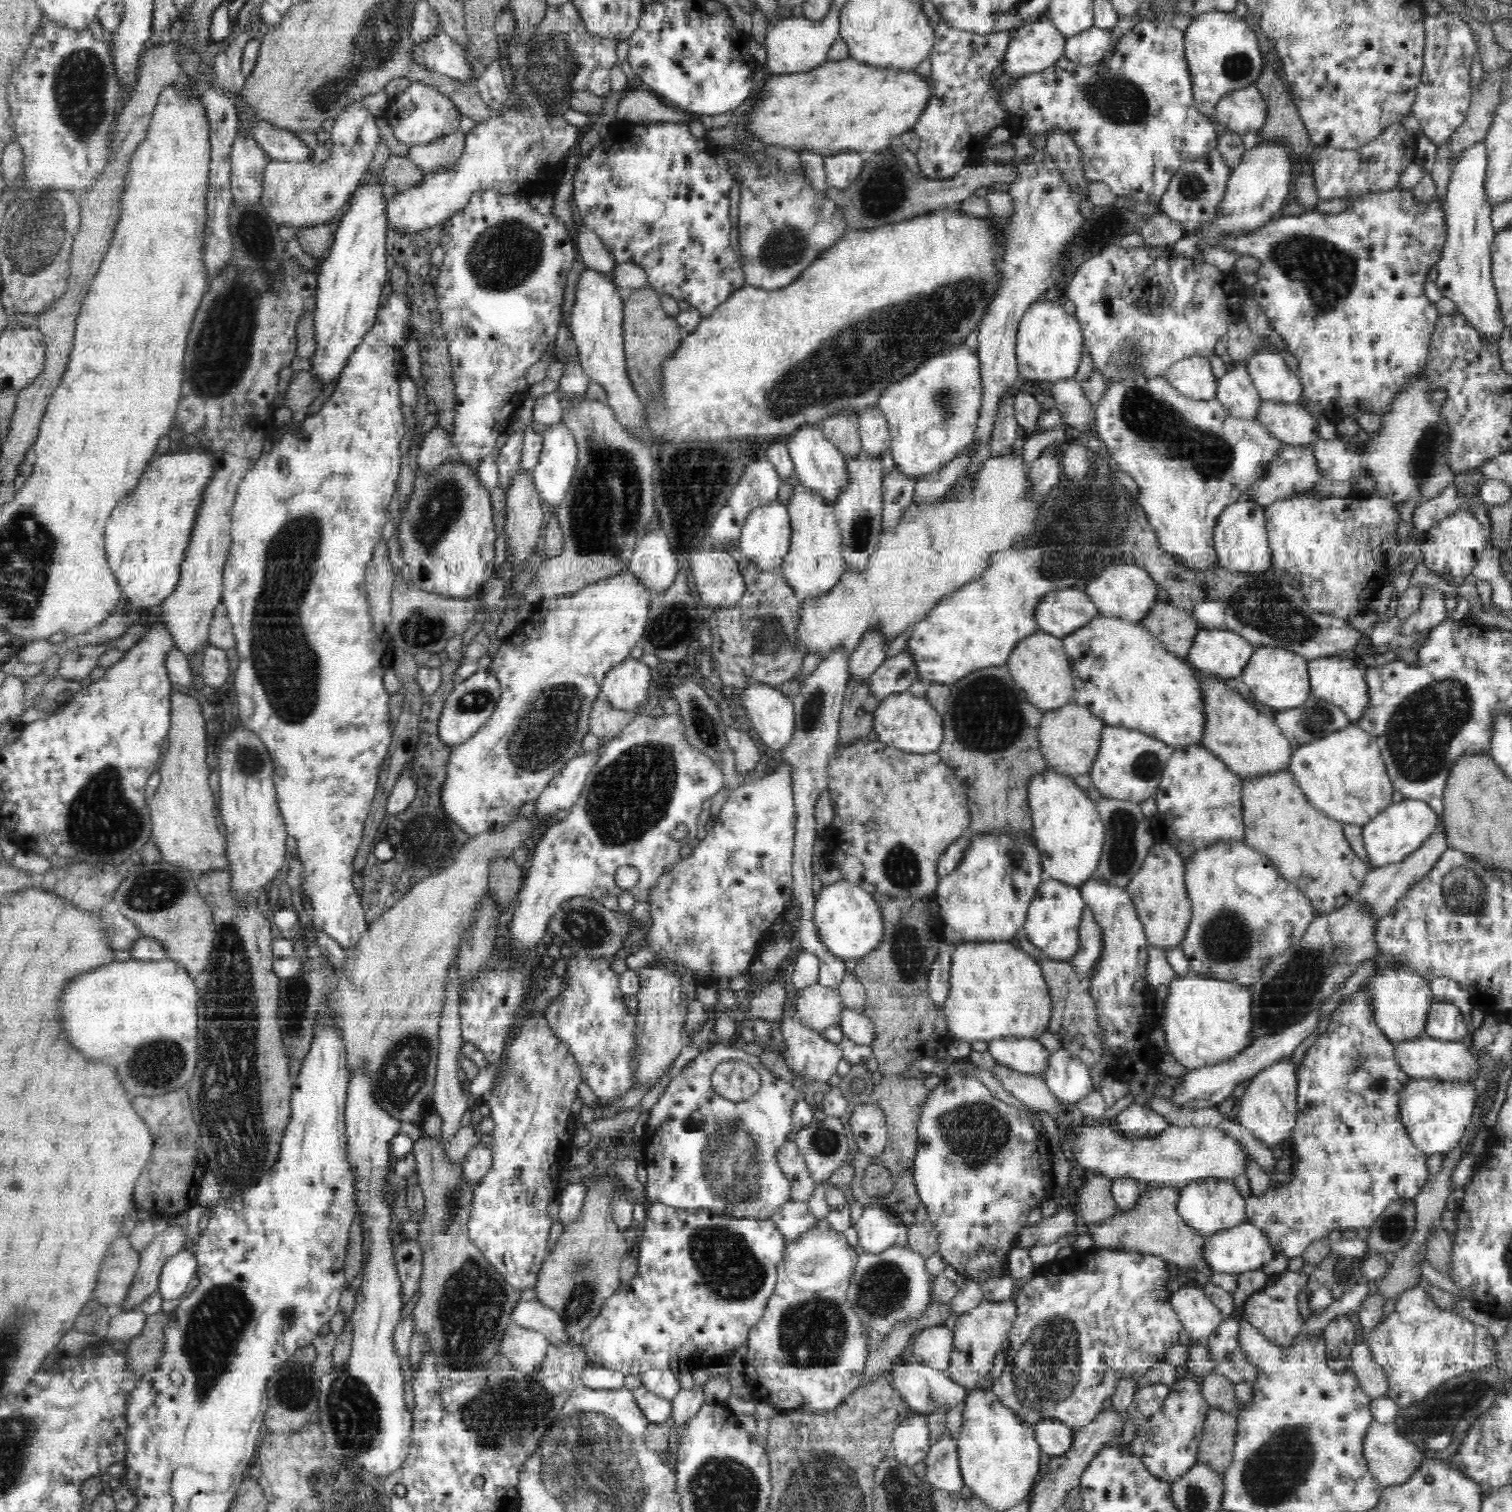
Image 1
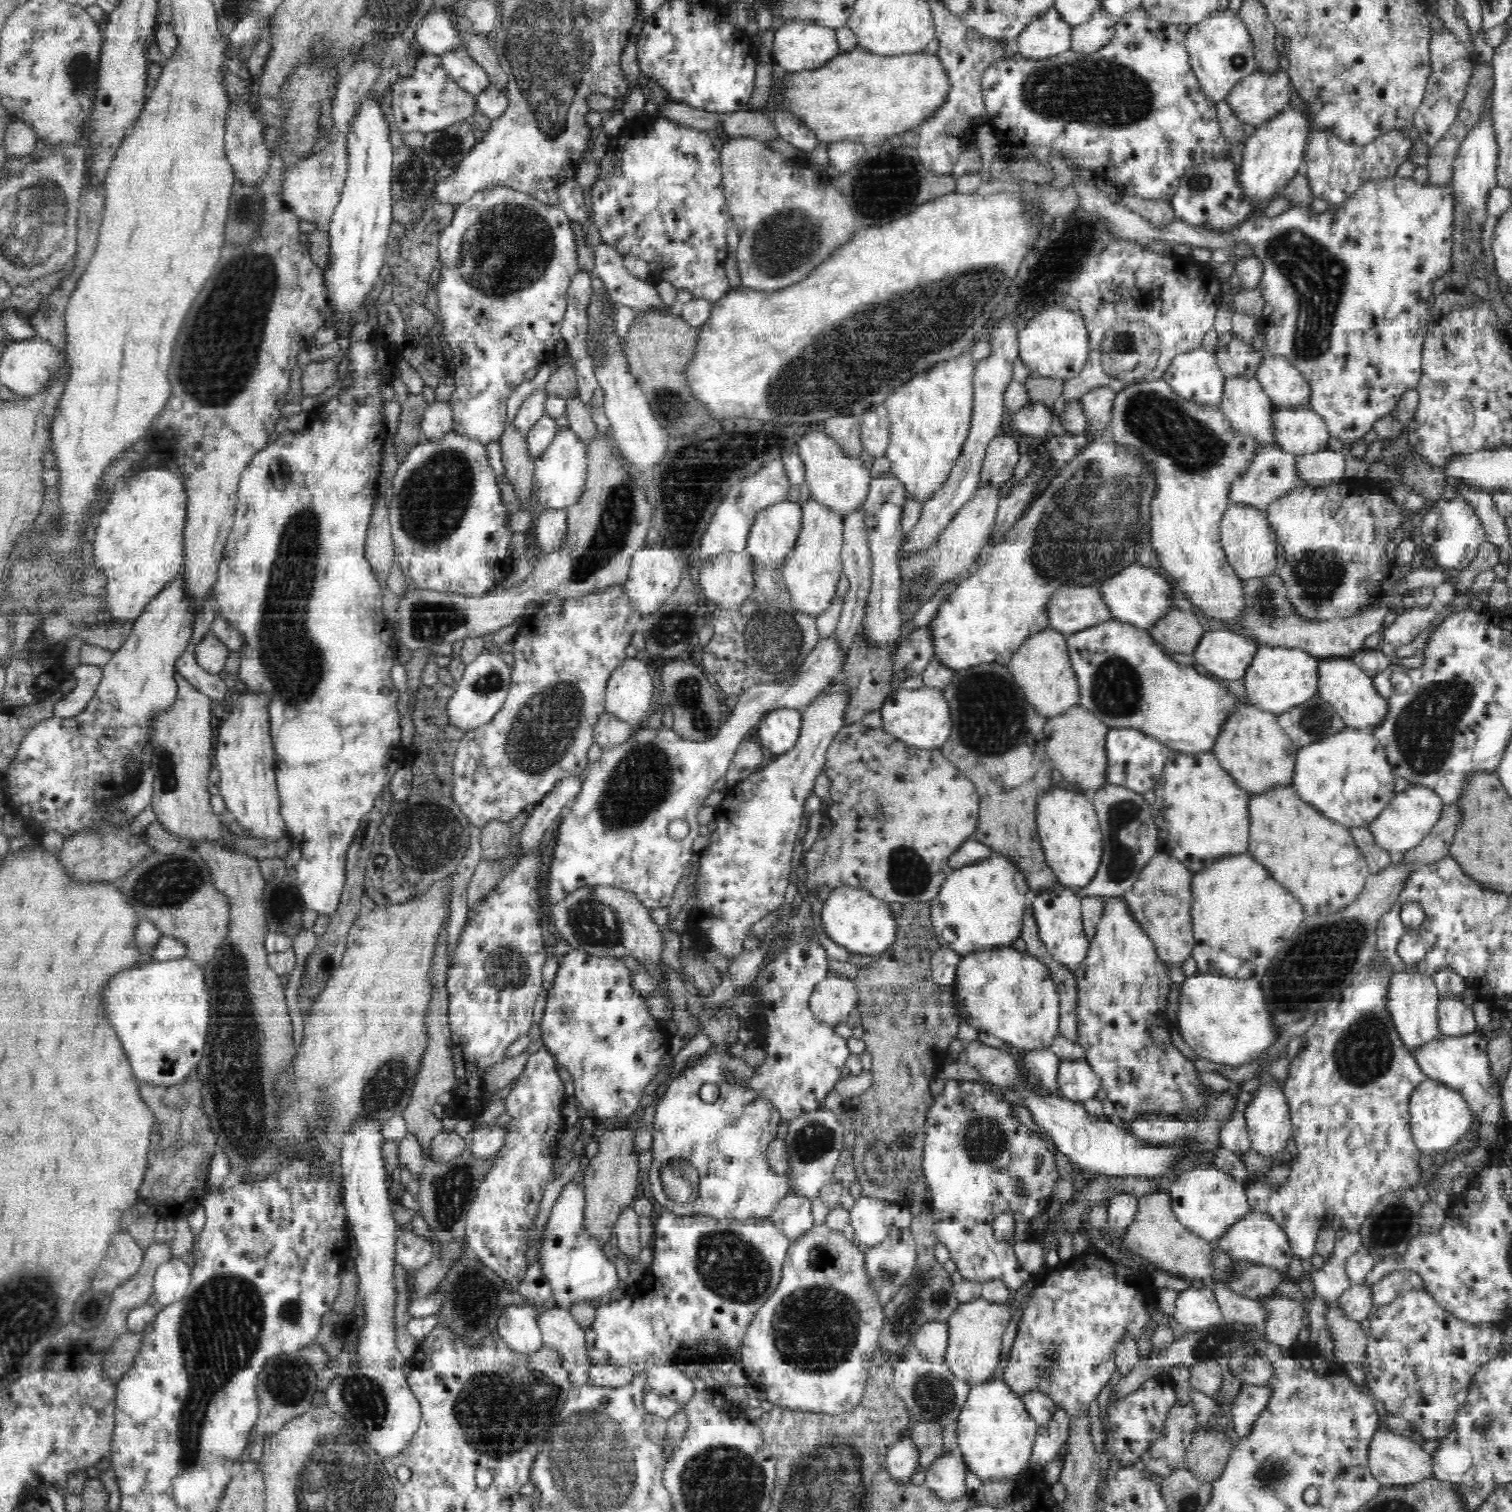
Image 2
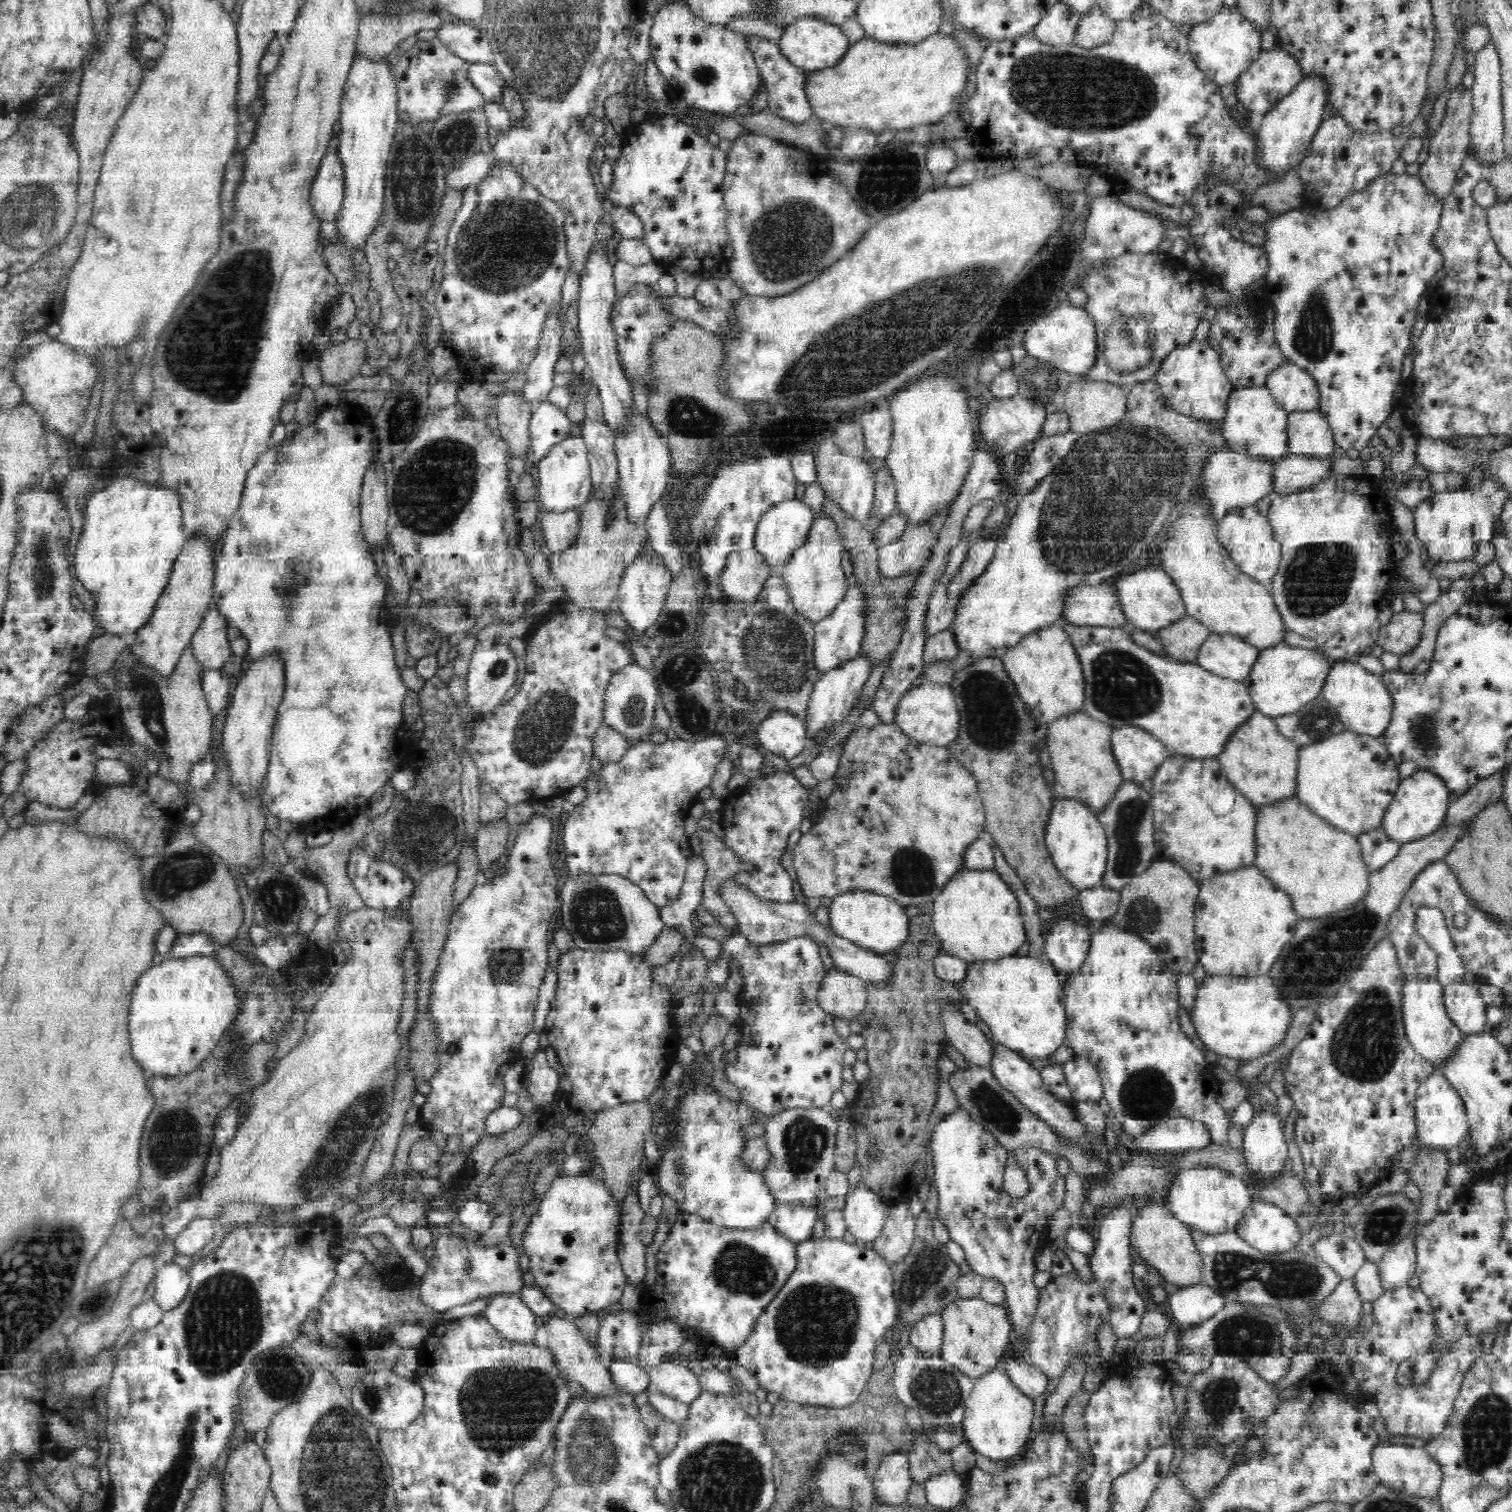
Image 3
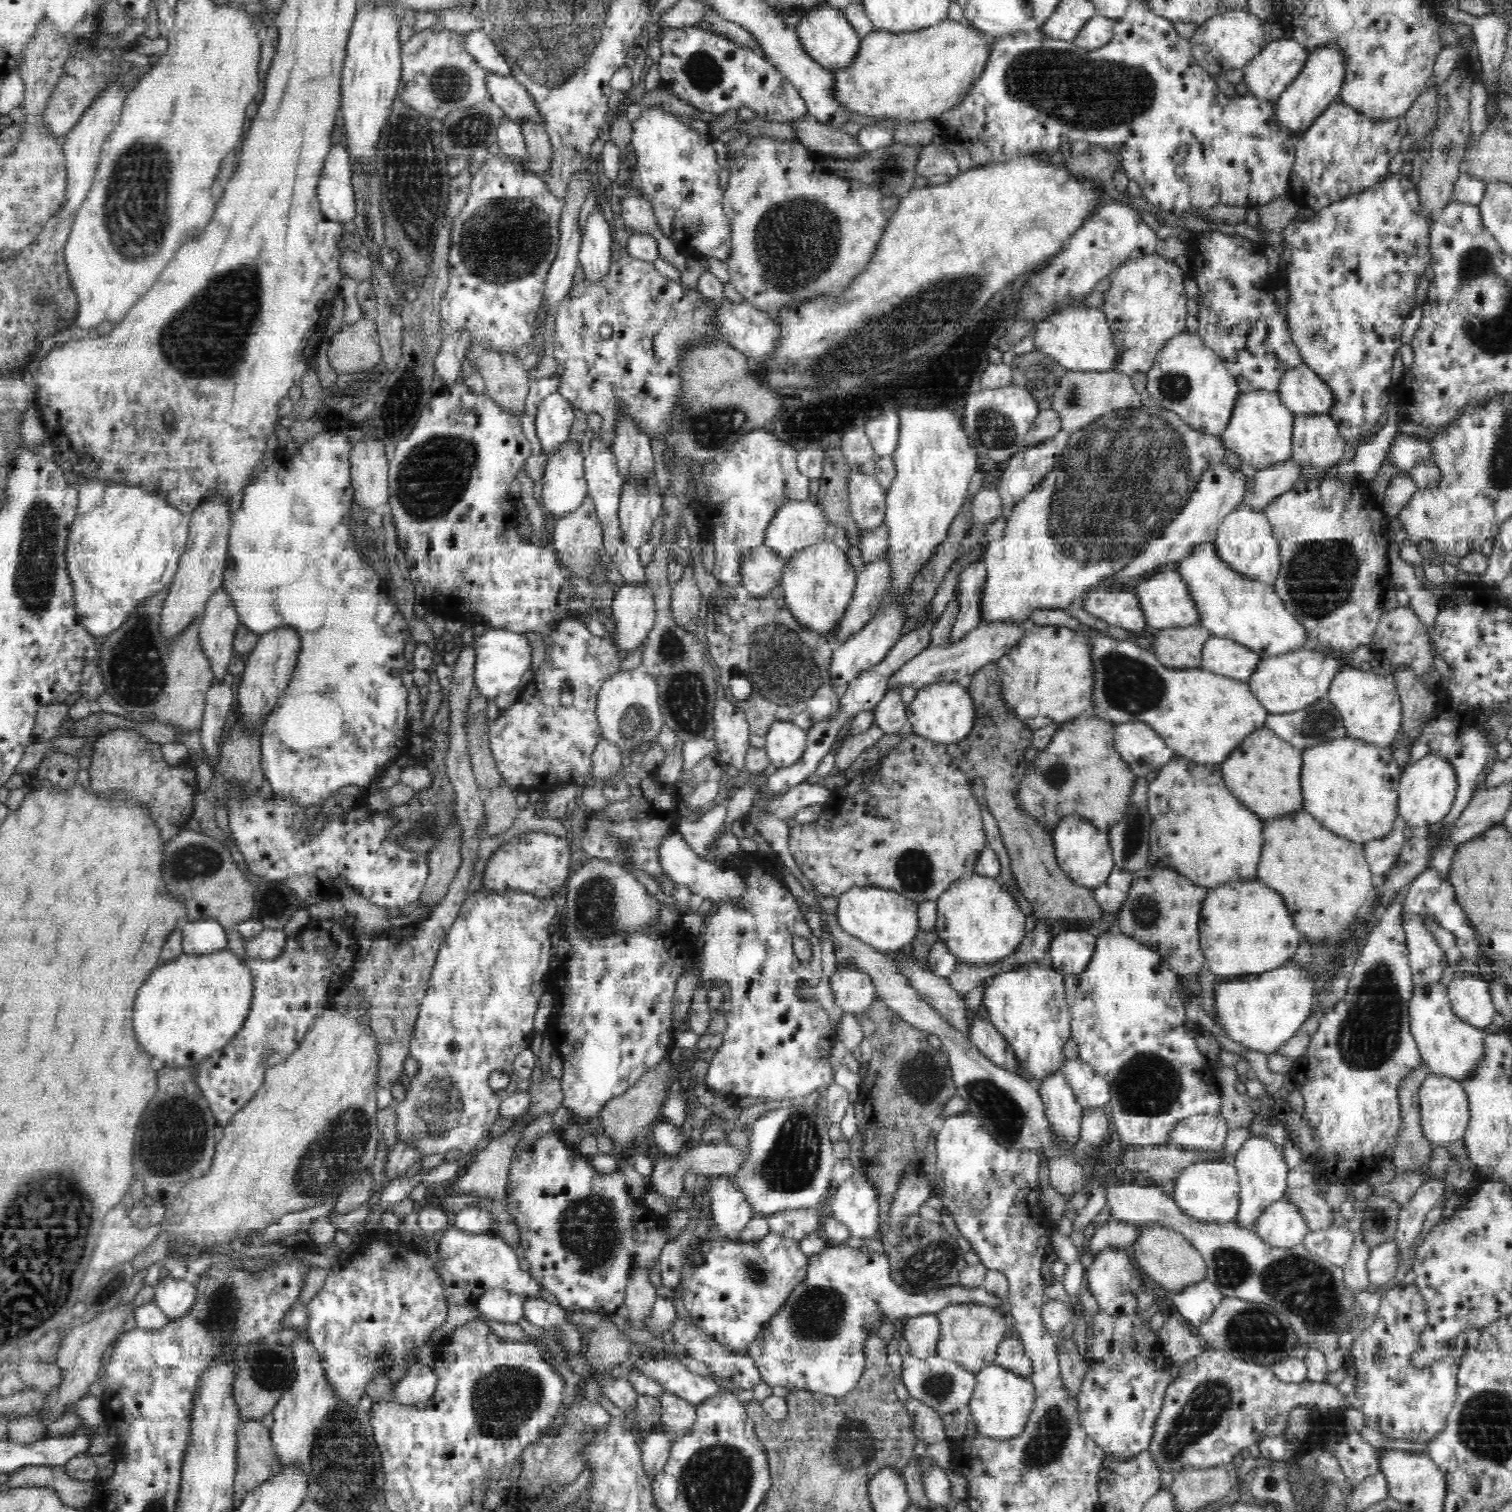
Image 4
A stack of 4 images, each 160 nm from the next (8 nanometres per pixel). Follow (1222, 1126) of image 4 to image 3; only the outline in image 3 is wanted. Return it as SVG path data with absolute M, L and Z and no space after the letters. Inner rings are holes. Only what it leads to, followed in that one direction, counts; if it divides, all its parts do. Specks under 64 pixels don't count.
M1180 1117L1154 1125L1136 1138L1136 1142L1143 1153L1174 1153L1208 1147L1212 1144L1212 1136L1205 1123Z

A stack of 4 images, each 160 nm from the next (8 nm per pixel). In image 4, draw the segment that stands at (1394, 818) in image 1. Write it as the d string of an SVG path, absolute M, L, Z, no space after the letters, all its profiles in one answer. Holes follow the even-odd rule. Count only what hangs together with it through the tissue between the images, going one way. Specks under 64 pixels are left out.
M1428 753L1408 764L1399 778L1397 827L1424 831L1430 824L1440 822L1453 805L1457 791L1457 775L1453 764L1441 753Z

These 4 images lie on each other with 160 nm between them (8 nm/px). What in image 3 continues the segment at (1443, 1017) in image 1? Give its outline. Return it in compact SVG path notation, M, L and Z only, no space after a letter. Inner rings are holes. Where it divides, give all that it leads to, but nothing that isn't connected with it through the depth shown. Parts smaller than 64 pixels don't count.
M1464 981L1448 984L1443 991L1446 1012L1461 1032L1468 1035L1483 1032L1487 1004L1480 992Z

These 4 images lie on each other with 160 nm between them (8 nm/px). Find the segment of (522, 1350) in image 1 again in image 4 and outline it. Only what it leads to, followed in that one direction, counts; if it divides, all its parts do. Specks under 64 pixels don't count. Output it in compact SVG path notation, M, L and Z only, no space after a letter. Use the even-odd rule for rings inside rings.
M494 1288L484 1292L474 1305L488 1320L518 1324L524 1318L525 1299L526 1297L512 1294L503 1288Z

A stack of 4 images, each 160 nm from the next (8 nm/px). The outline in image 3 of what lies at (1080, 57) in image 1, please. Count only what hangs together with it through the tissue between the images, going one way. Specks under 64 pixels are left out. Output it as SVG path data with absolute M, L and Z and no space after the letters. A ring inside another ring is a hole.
M1094 6L1088 15L1081 18L1073 43L1086 49L1106 44L1110 42L1116 24L1098 6Z

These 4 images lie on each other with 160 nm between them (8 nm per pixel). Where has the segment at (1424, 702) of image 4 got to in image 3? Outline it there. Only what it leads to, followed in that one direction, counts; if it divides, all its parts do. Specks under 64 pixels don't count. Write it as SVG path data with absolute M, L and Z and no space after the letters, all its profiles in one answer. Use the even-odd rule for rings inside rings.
M1470 579L1452 581L1447 592L1441 593L1432 604L1425 607L1421 642L1401 657L1398 670L1414 673L1420 662L1432 660L1440 626L1470 598L1473 588Z

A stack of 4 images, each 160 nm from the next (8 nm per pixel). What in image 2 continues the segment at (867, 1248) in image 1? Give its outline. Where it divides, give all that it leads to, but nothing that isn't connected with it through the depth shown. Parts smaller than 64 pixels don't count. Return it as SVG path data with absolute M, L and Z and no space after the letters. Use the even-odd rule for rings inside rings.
M861 1195L850 1210L850 1224L857 1243L868 1247L880 1244L892 1228L906 1228L914 1218L907 1205L896 1205L879 1195Z

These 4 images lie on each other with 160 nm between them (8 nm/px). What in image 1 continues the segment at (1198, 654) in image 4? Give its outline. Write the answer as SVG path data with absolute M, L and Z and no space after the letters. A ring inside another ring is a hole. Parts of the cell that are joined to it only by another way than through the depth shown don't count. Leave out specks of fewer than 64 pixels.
M1156 602L1149 614L1140 621L1148 632L1152 633L1168 652L1186 659L1195 636L1200 629L1197 619L1181 607L1170 602Z

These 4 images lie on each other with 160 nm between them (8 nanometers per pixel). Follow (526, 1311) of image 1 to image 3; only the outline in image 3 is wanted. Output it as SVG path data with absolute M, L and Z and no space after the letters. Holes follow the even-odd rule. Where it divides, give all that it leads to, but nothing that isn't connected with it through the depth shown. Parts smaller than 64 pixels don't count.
M550 1316L545 1319L543 1324L548 1336L547 1347L553 1352L559 1372L567 1381L576 1382L588 1393L599 1398L606 1398L606 1396L612 1396L612 1394L620 1392L620 1389L612 1383L608 1364L600 1359L596 1348L591 1346L590 1341L582 1335L582 1332L578 1331L576 1326L576 1321L567 1316L562 1318Z

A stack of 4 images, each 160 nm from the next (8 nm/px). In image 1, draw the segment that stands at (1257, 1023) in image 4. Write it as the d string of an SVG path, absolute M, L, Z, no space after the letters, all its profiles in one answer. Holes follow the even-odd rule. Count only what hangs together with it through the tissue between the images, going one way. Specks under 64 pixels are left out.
M1191 973L1178 977L1169 982L1161 1025L1170 1054L1184 1068L1198 1069L1229 1061L1254 1041L1251 987Z

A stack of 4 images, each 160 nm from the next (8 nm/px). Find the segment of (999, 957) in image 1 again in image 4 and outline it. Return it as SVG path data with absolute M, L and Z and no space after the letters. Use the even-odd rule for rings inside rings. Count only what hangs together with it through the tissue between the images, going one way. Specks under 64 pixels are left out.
M1047 963L1021 967L984 981L983 1004L989 1021L1013 1049L1023 1078L1041 1082L1061 1069L1066 1060L1063 1050L1071 1038L1071 1014L1065 999L1065 978Z

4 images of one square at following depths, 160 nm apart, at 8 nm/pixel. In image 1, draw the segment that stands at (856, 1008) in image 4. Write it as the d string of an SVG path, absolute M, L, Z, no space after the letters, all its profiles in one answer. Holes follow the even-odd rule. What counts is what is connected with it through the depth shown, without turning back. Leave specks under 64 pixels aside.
M814 984L798 991L797 1019L818 1032L838 1025L844 1010L837 988Z

